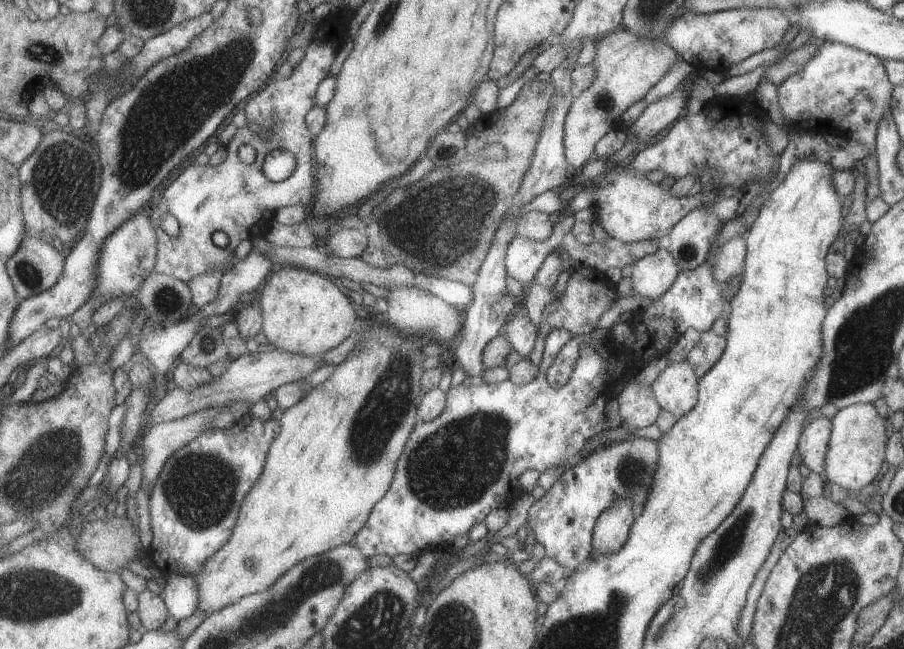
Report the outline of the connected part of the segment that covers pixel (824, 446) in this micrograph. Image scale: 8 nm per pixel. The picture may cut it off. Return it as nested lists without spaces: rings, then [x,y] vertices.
[[[826,417],[815,419],[803,428],[797,450],[804,464],[824,478],[825,460],[832,432],[832,421]]]

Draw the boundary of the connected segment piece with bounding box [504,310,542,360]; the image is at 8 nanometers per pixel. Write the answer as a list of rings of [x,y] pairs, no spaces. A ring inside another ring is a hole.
[[[520,312],[508,322],[504,334],[513,342],[515,351],[520,353],[524,359],[530,359],[536,350],[540,340],[541,331],[536,324],[530,320],[527,312]]]

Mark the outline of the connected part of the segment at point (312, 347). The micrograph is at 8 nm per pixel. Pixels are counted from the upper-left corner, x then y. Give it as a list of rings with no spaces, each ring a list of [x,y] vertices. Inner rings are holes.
[[[279,267],[259,295],[265,318],[264,333],[274,348],[283,351],[325,354],[346,342],[364,319],[344,286],[337,286],[331,276],[304,267]]]

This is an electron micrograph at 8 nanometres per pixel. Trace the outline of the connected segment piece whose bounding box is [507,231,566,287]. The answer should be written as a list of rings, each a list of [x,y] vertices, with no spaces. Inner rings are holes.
[[[562,231],[555,238],[547,241],[537,241],[518,235],[510,245],[507,265],[511,276],[525,287],[531,286],[537,280],[546,259],[562,246],[566,232]]]

